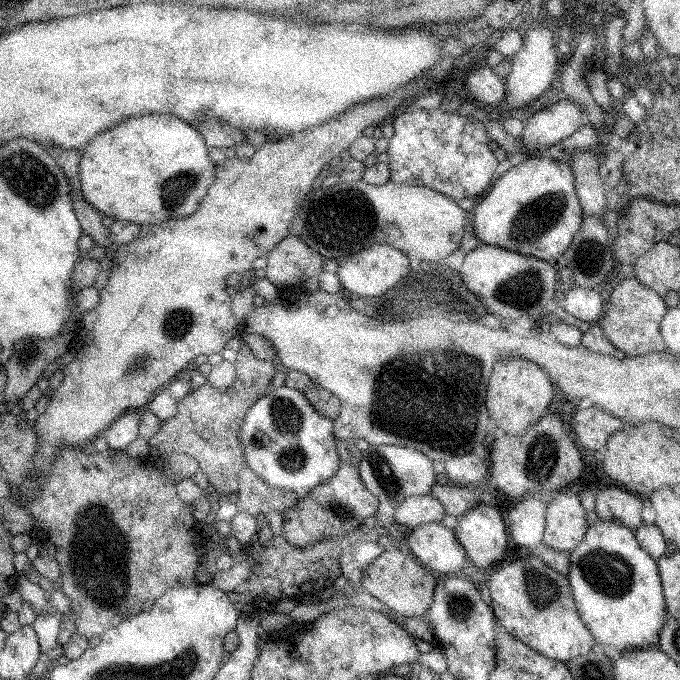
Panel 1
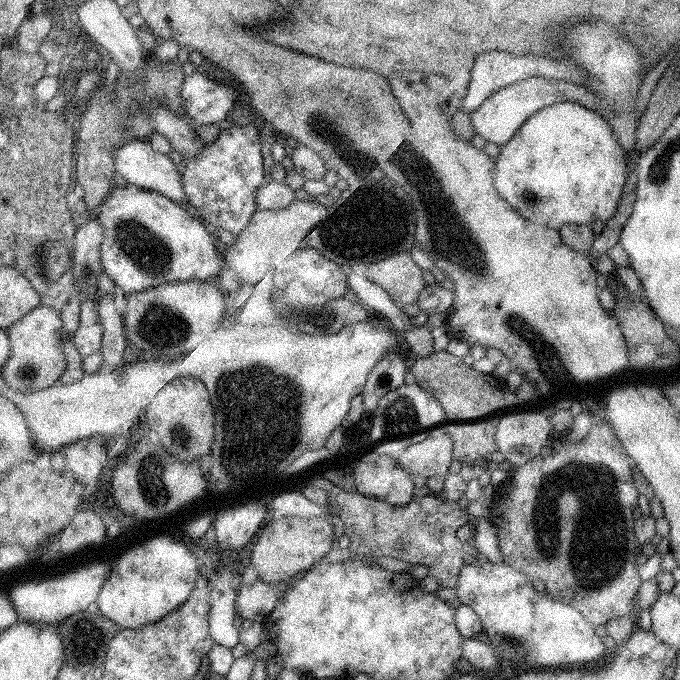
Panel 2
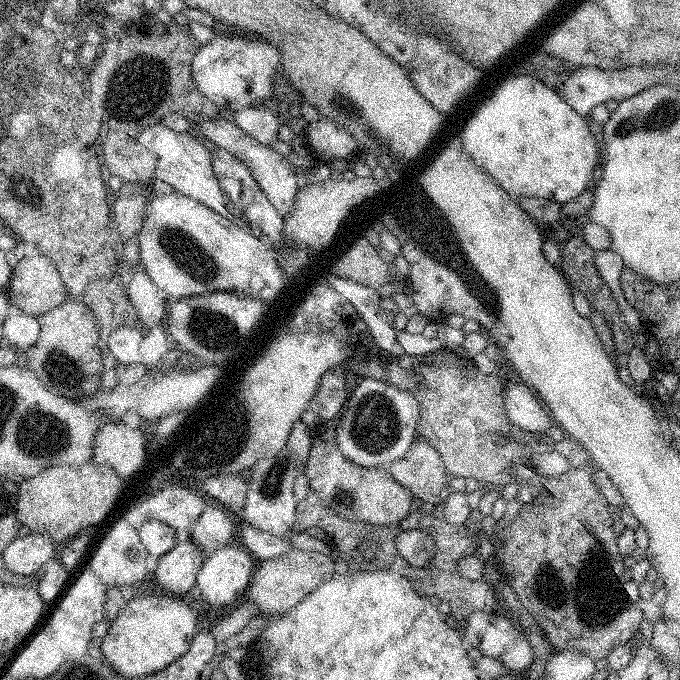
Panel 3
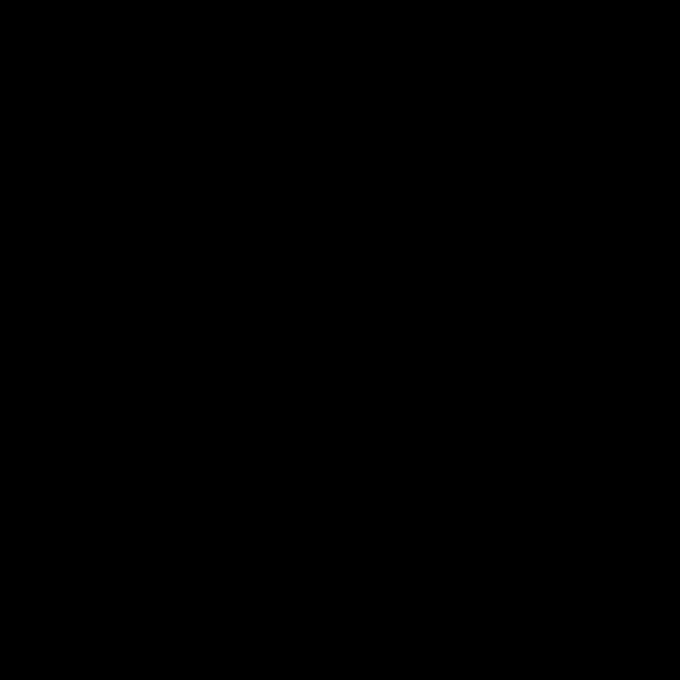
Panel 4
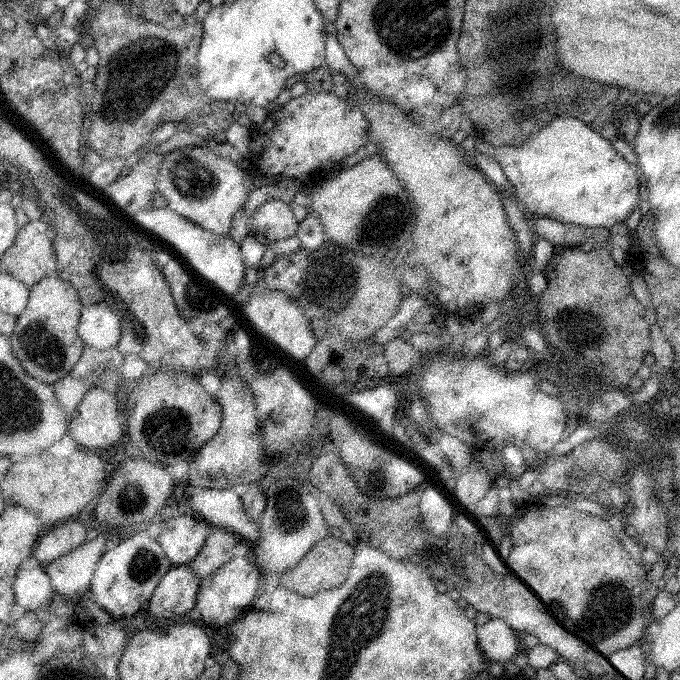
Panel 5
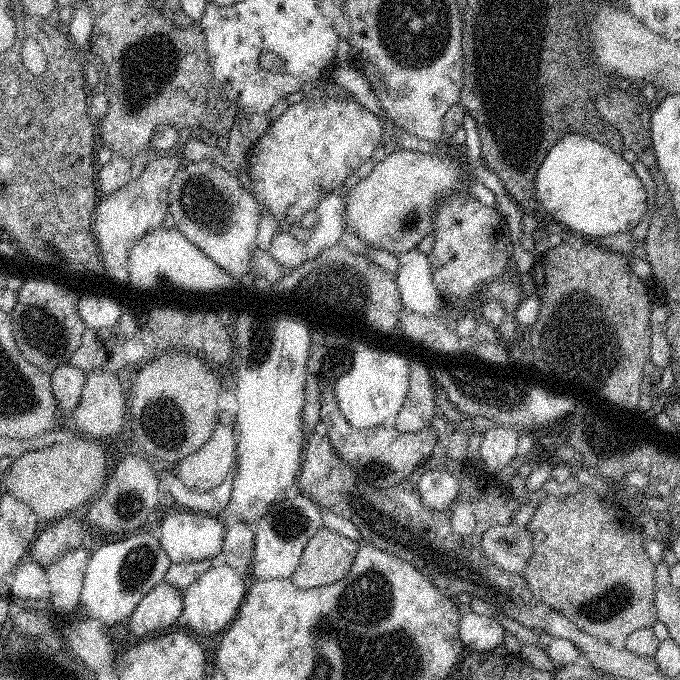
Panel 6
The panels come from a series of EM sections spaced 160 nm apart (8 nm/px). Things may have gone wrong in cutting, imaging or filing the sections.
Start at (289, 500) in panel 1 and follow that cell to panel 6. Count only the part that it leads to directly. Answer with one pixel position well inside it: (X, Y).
(419, 410)

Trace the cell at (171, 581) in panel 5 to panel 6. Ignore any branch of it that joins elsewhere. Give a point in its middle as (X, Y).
(162, 609)

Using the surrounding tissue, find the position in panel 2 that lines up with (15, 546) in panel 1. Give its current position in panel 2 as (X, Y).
(671, 517)

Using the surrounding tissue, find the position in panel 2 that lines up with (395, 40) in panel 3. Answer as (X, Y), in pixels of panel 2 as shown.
(375, 53)

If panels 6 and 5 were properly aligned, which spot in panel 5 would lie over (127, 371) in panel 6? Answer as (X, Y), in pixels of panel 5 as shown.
(127, 387)

